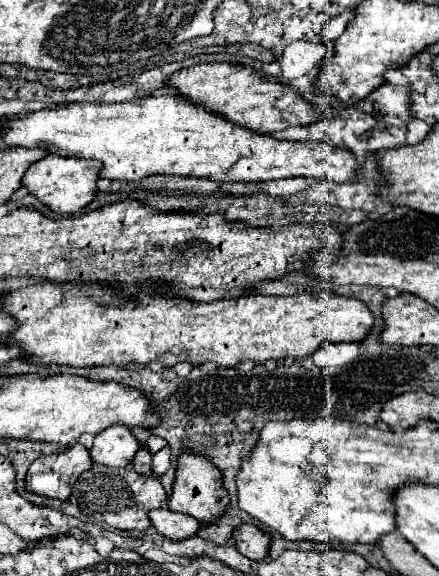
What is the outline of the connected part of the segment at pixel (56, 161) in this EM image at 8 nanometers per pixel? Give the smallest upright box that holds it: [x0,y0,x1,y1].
[22,153,100,215]

